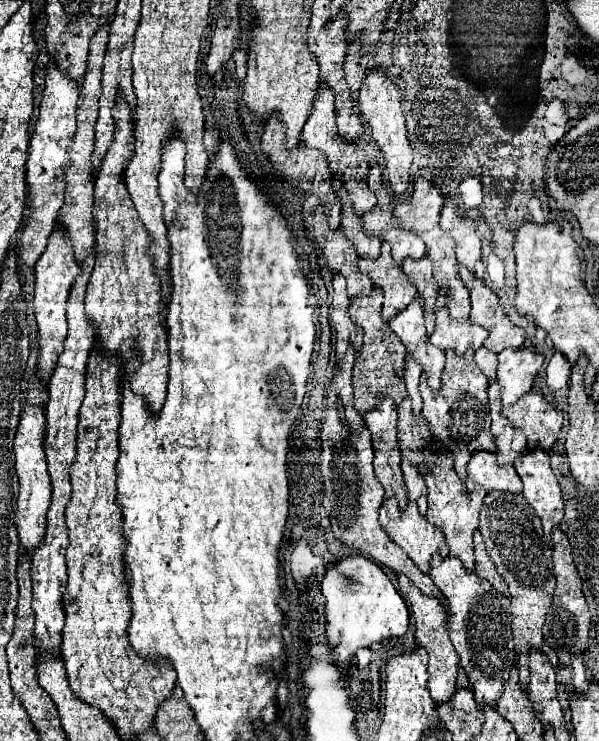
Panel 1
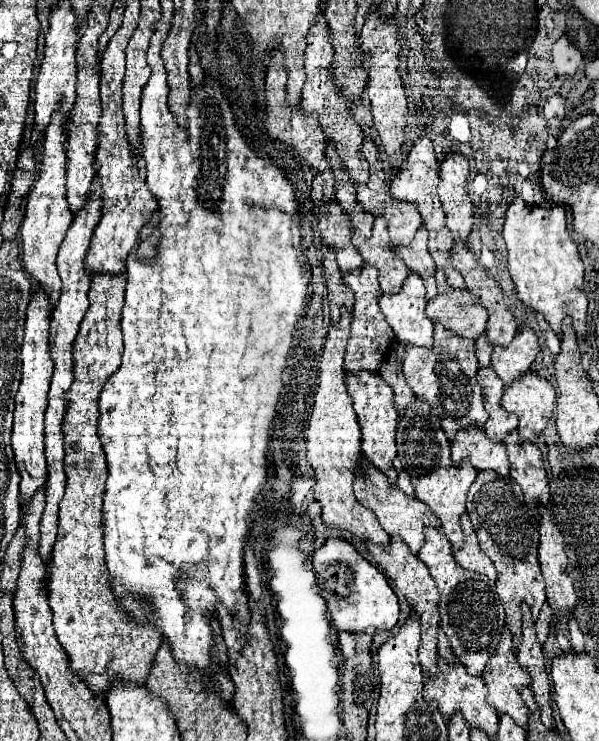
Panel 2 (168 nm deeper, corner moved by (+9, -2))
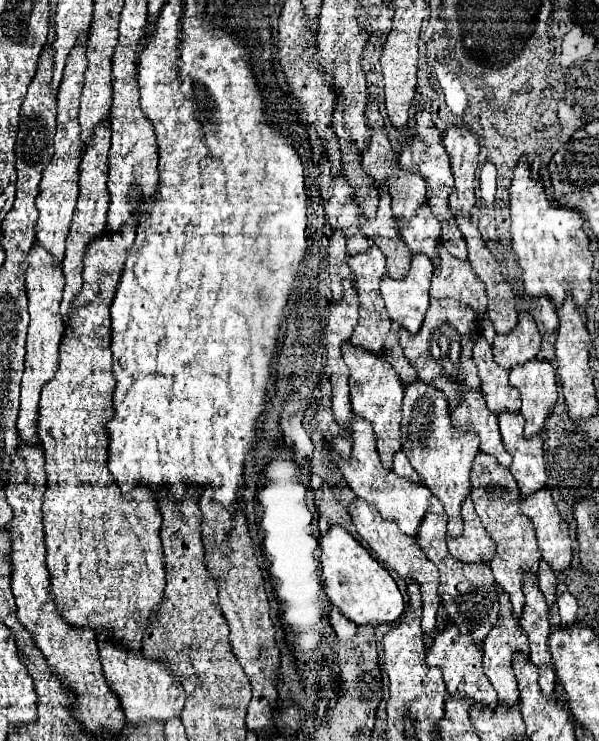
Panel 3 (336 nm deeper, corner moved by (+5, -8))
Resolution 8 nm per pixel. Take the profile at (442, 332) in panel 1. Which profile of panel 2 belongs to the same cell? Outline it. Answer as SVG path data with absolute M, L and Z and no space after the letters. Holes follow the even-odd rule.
M441 270L435 274L437 278L437 296L427 302L427 318L433 324L441 324L449 328L451 334L459 338L469 338L477 342L481 334L485 334L487 312L477 304L473 294L467 290L455 290L447 284Z

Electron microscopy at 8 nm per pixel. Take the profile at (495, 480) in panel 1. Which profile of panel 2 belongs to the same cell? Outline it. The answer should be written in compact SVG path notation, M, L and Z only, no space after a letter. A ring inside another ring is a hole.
M465 428L461 434L451 444L451 456L453 462L461 464L463 460L469 460L475 470L493 470L497 476L509 476L509 460L507 460L507 450L503 442L493 442L485 436L483 428Z

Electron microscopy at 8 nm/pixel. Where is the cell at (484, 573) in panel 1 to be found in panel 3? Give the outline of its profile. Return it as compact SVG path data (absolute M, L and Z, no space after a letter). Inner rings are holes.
M465 498L465 504L461 506L461 516L463 516L463 534L459 538L447 536L447 548L449 552L461 560L463 564L483 564L485 560L491 560L495 554L495 542L493 538L485 532L471 498Z

